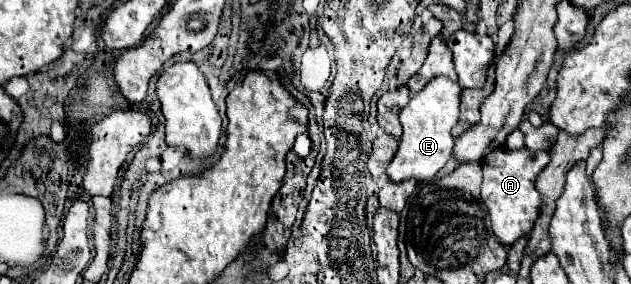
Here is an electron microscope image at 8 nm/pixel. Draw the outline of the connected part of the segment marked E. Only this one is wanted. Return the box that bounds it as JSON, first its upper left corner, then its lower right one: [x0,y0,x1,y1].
[386,76,462,182]

